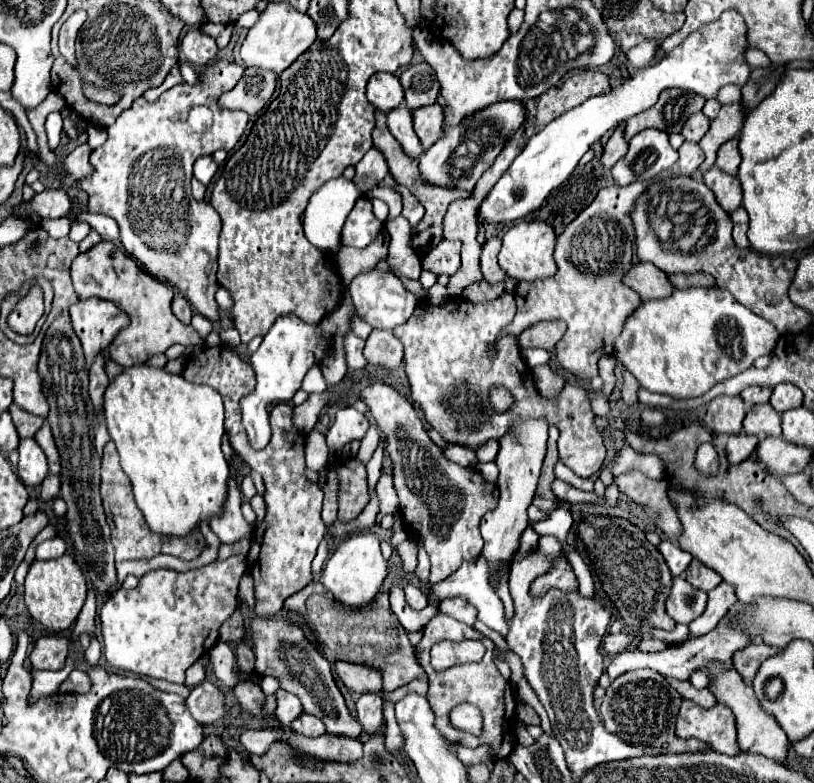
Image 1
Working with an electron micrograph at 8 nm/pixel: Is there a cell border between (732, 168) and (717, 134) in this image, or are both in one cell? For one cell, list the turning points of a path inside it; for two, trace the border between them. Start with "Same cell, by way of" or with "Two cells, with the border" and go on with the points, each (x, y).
Two cells, with the border (714, 167), (720, 146), (728, 142), (730, 138), (739, 137)

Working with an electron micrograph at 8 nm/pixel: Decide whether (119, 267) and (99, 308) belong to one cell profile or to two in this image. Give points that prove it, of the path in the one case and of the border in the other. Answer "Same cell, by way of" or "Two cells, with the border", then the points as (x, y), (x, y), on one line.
Two cells, with the border (79, 299), (86, 299), (92, 296), (105, 297), (106, 300), (115, 301), (116, 304), (119, 304), (124, 309), (124, 312), (128, 313)

